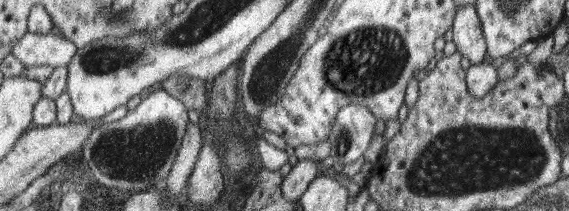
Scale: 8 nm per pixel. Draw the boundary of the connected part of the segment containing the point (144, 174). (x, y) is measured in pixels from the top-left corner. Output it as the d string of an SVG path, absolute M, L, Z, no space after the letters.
M158 88L123 118L97 127L82 146L82 158L100 185L140 192L169 176L189 124L184 102L171 91Z

